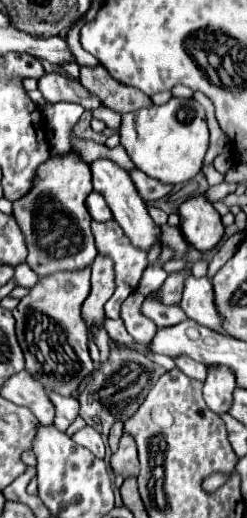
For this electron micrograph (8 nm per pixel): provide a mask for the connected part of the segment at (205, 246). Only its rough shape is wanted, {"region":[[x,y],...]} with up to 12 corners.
{"region":[[204,195],[180,205],[184,239],[202,253],[224,235],[220,213]]}

